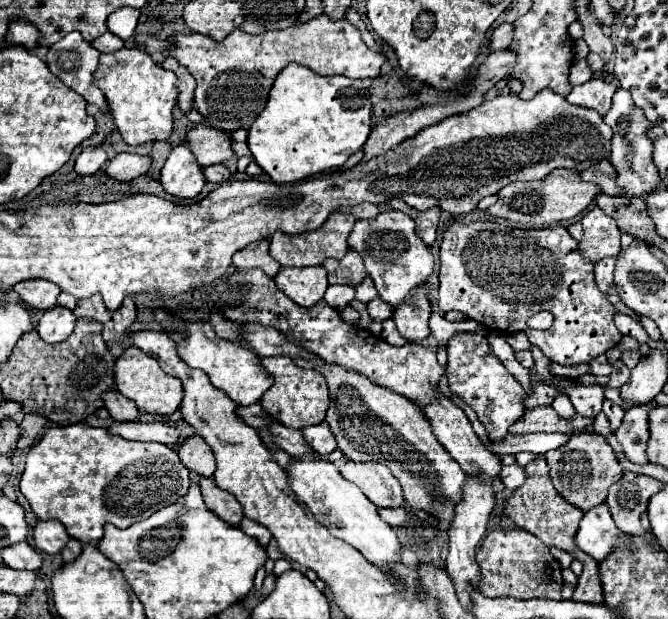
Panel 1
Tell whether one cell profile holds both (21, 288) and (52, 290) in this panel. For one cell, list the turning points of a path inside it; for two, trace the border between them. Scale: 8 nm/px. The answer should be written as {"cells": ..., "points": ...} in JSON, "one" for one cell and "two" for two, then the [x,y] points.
{"cells":"one","points":[[41,288]]}

